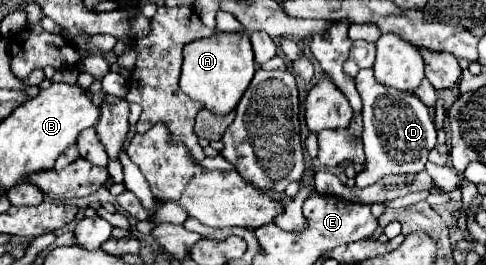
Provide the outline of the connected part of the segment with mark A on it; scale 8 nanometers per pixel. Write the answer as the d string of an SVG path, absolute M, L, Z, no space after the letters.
M216 31L210 37L198 39L184 47L184 65L180 75L180 89L194 101L204 103L204 107L216 115L230 113L242 93L250 85L256 71L256 61L250 45L250 37L246 31L222 33Z

